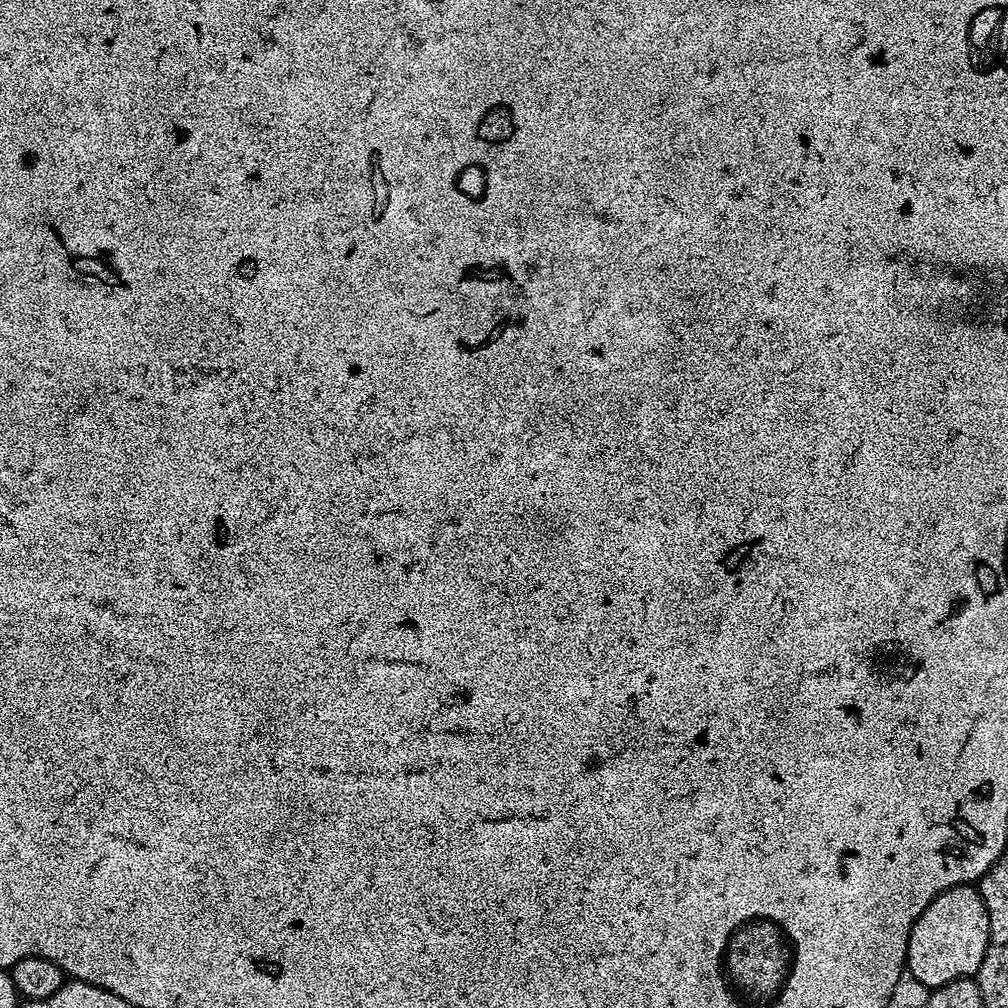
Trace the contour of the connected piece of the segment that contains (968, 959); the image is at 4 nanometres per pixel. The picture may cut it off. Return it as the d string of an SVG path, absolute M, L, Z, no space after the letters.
M959 884L934 898L914 922L908 939L906 970L930 990L946 982L975 977L986 954L990 918L979 891L971 884Z

